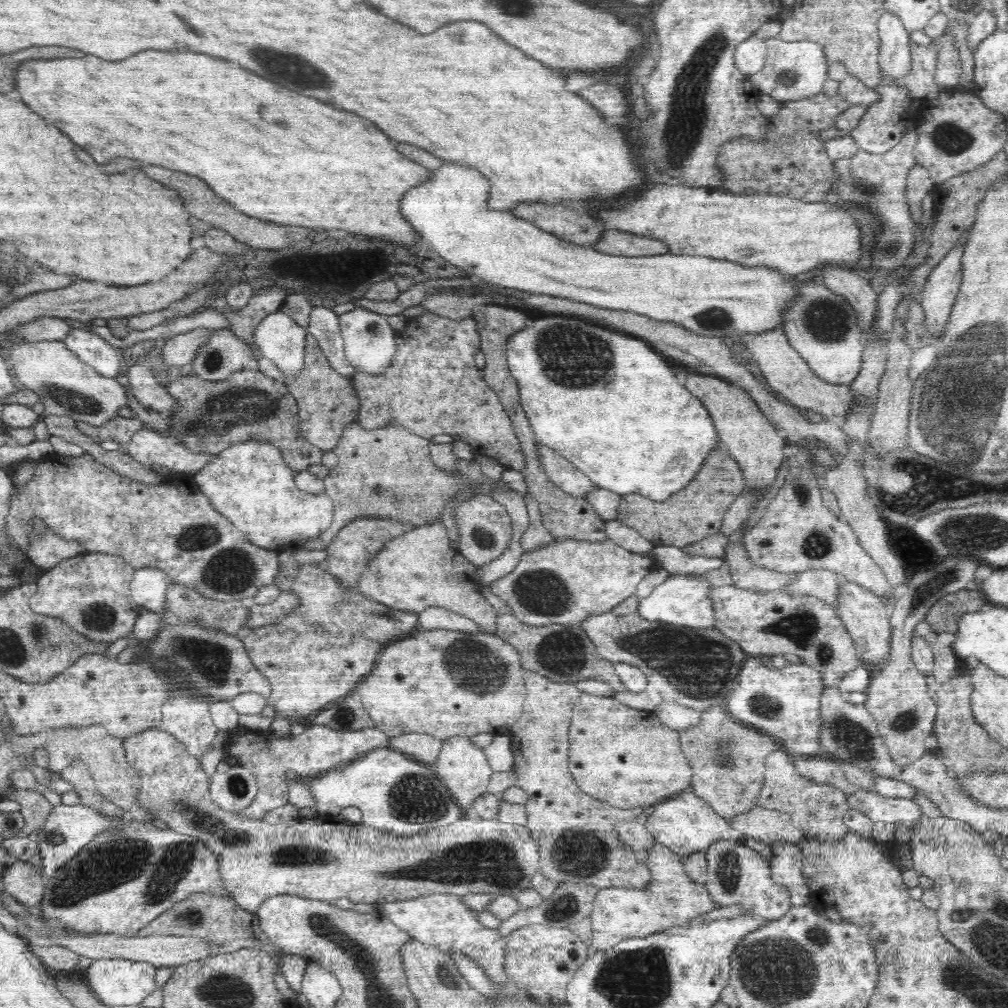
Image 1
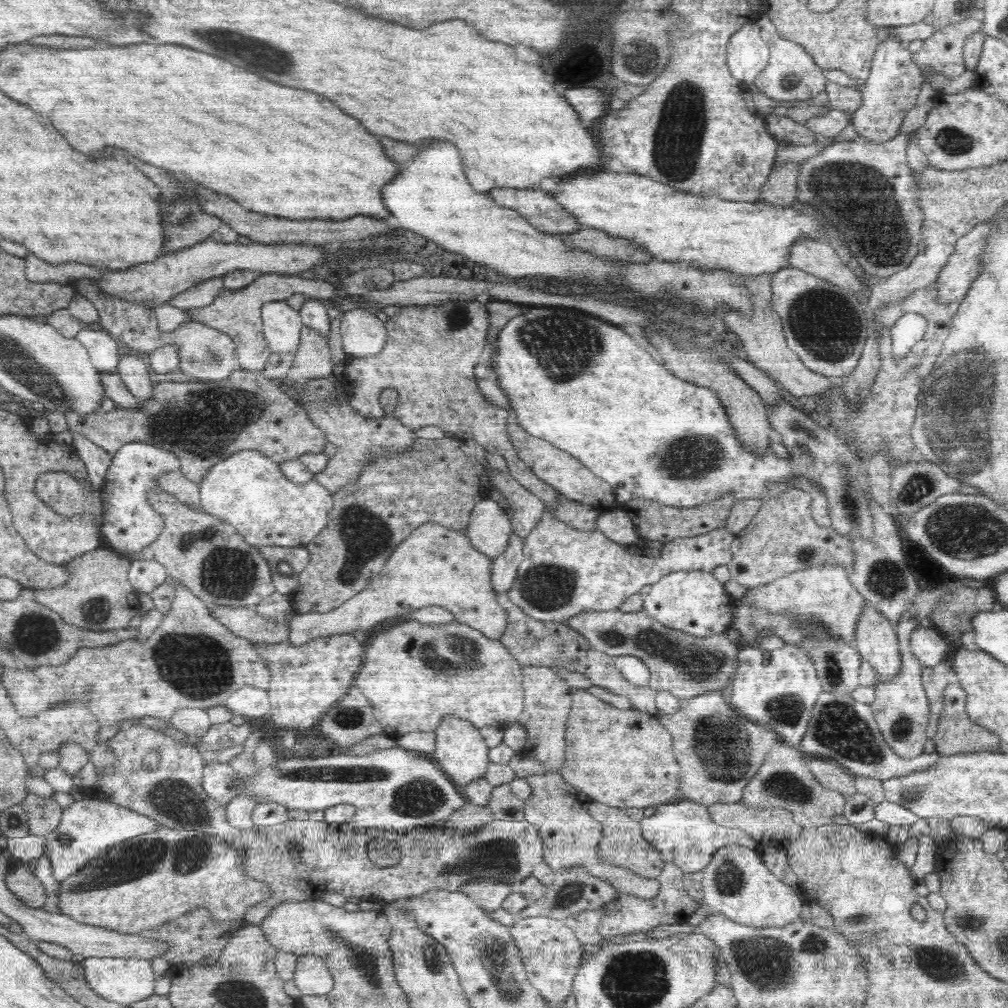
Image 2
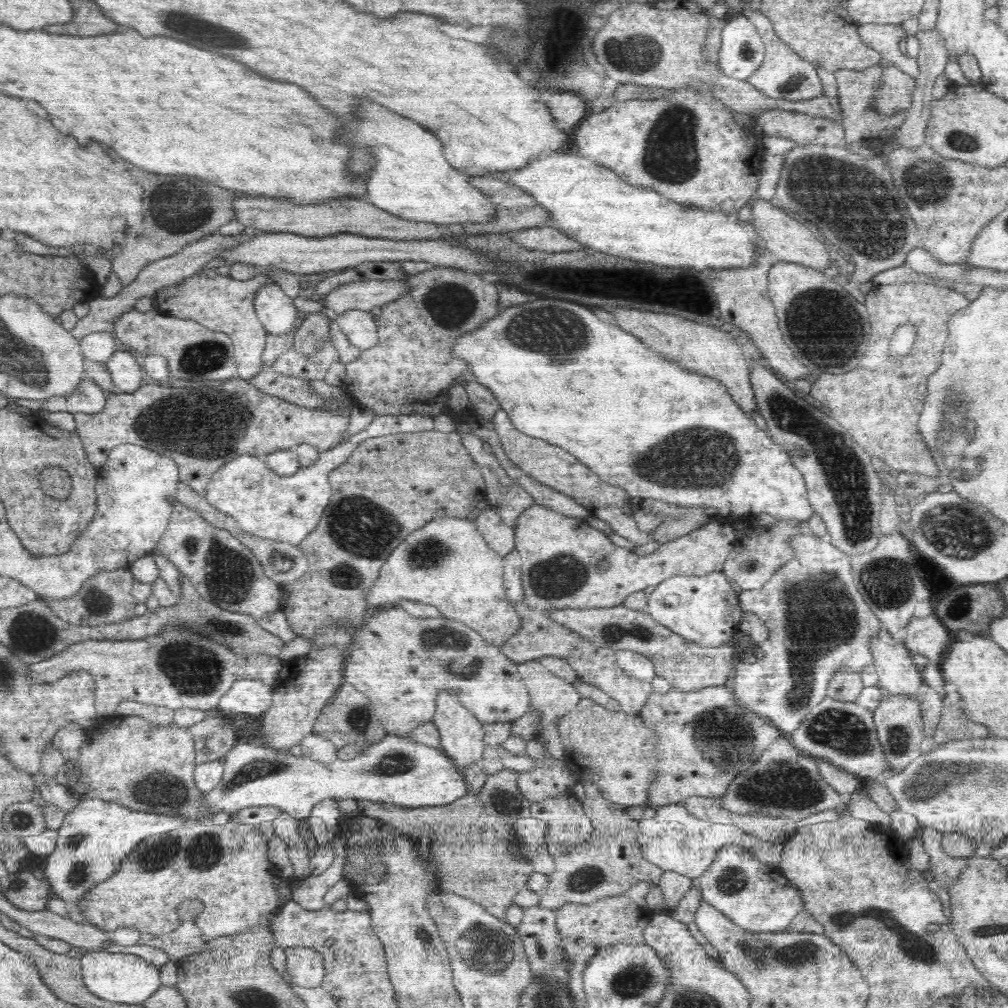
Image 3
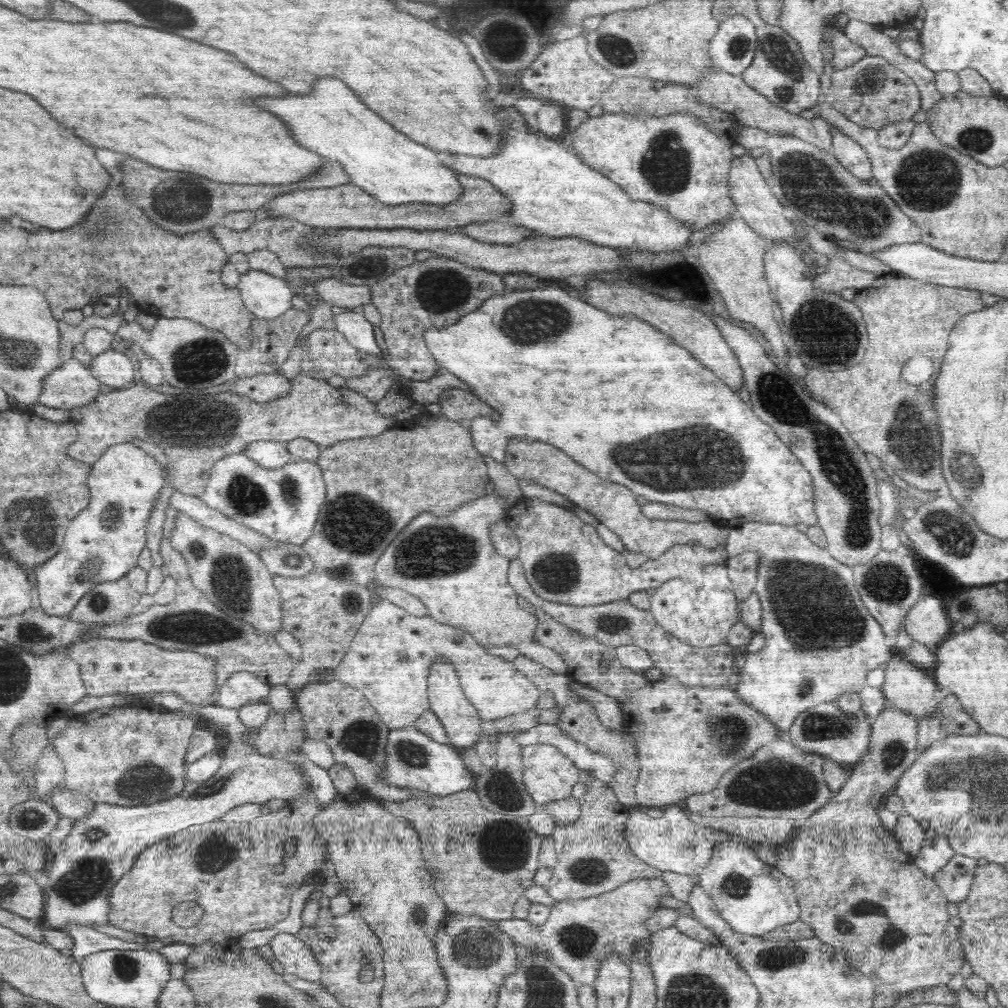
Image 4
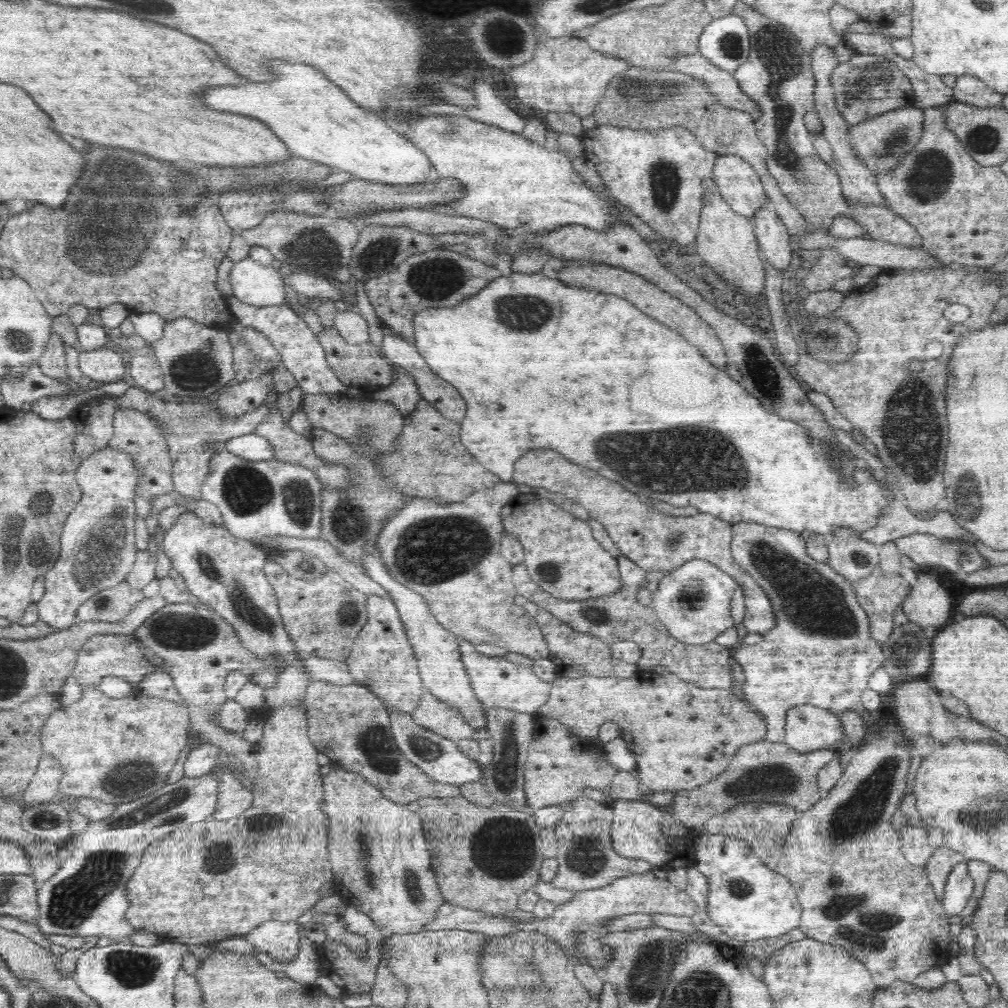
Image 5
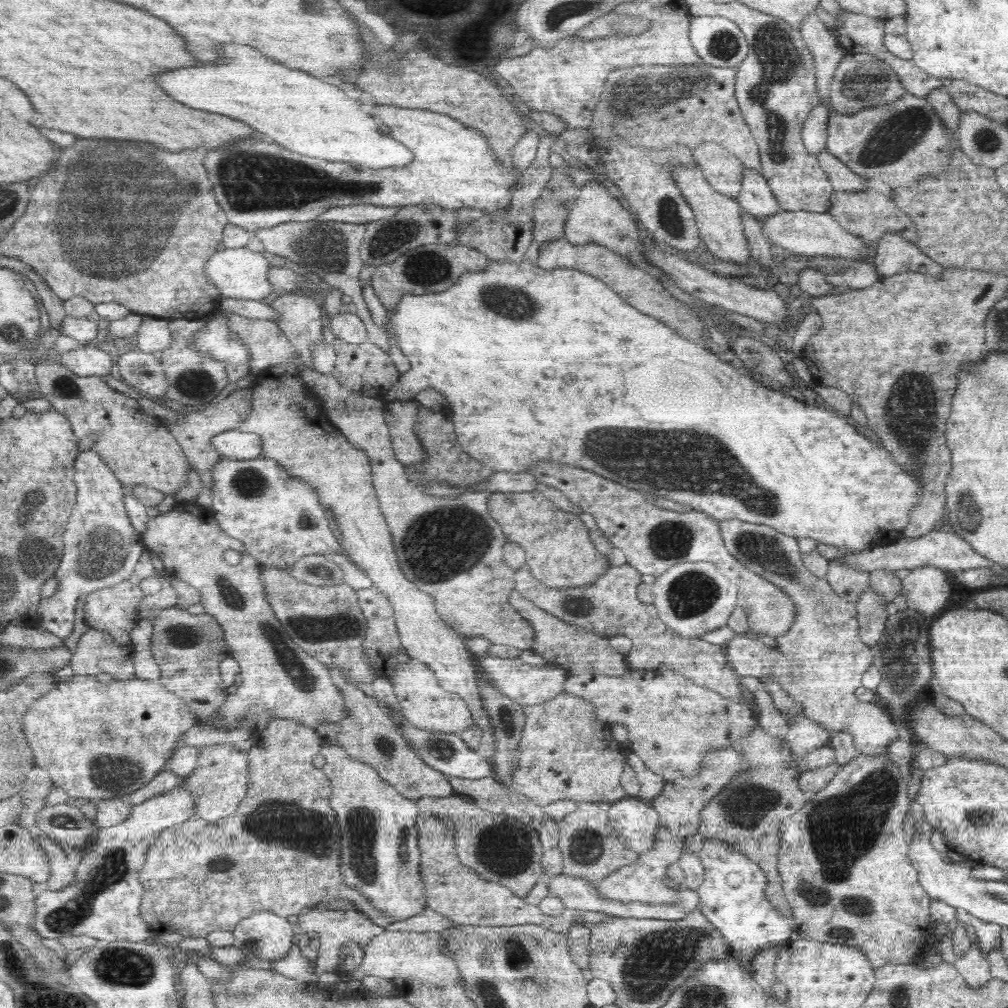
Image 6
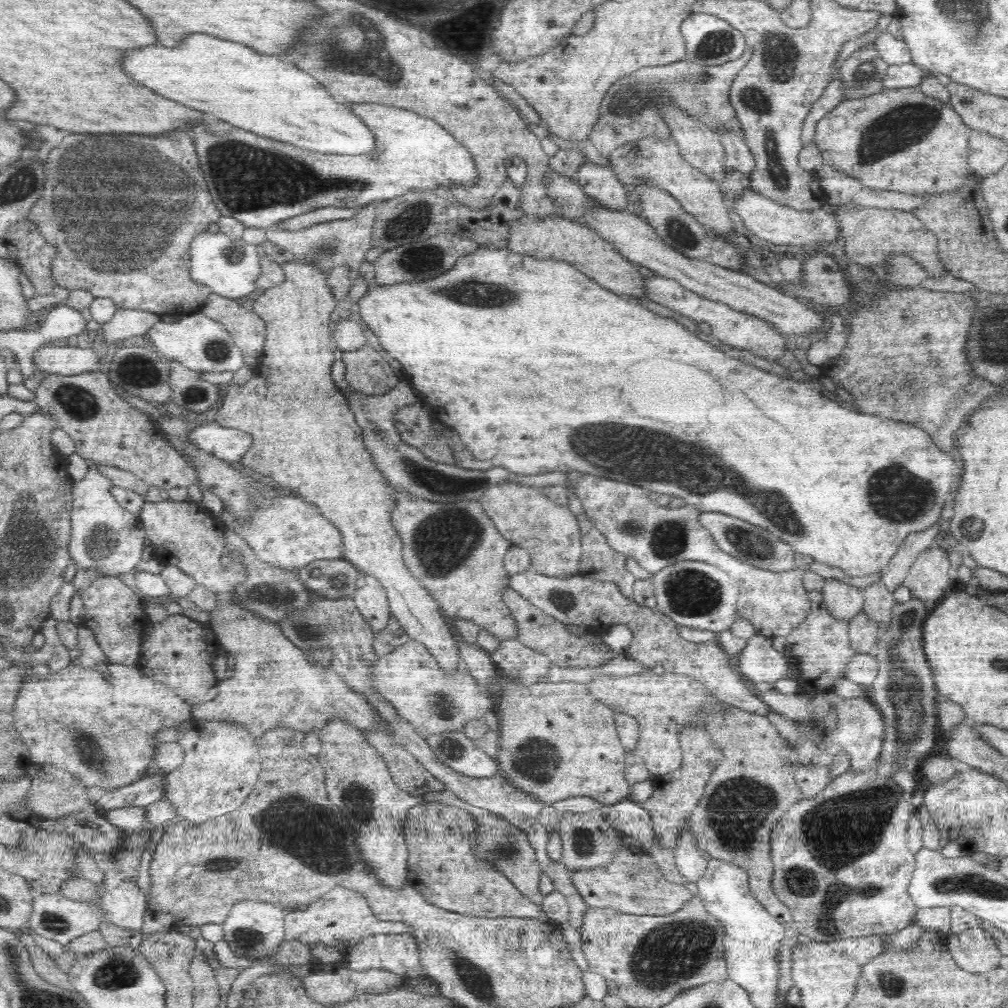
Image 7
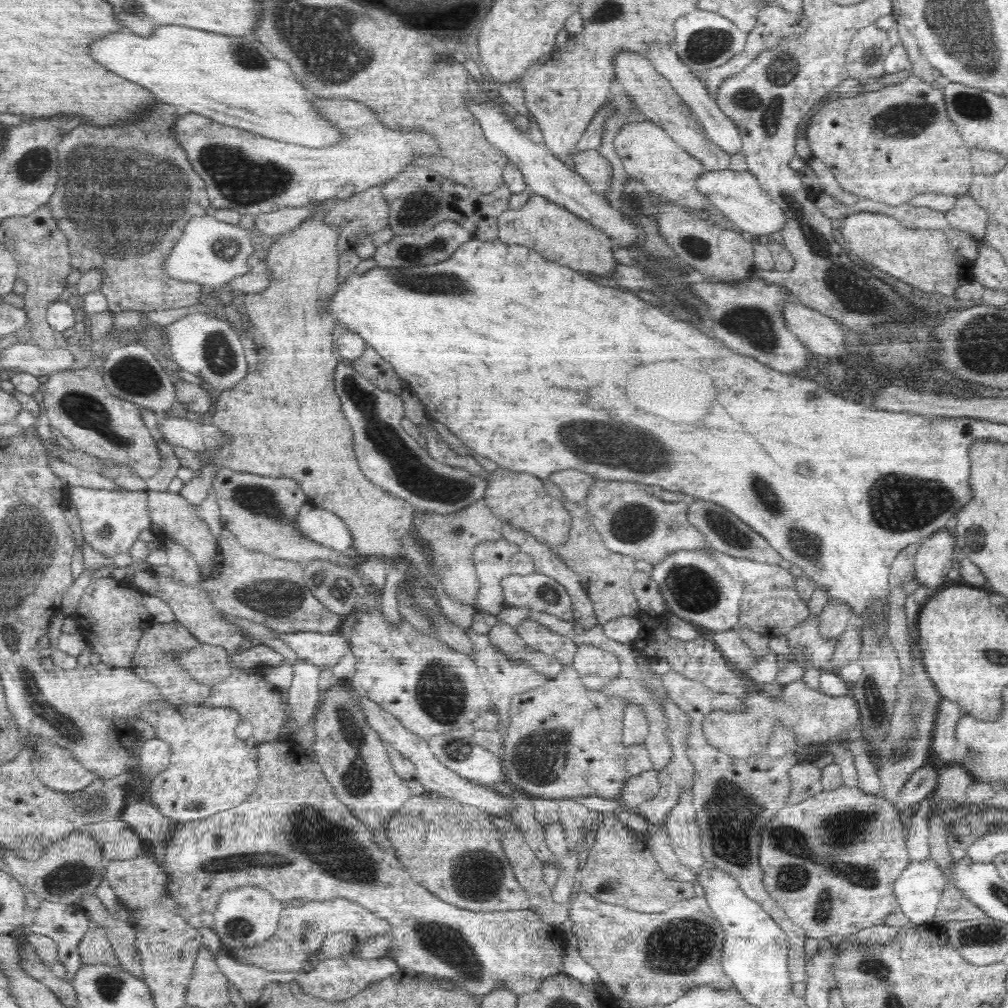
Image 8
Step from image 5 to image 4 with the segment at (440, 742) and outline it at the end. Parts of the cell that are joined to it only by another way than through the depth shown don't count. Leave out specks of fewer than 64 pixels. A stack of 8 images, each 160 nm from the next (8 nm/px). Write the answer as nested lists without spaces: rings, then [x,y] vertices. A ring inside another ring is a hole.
[[[414,725],[391,729],[389,732],[384,779],[390,785],[404,789],[418,789],[430,793],[430,796],[443,797],[474,789],[475,777],[466,769],[459,751],[450,745],[435,742]]]

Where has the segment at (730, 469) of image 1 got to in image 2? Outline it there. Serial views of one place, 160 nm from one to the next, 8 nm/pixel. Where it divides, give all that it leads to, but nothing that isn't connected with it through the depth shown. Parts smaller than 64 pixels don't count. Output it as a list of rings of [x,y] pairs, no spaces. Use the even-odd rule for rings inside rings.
[[[728,492],[728,494],[720,496],[718,500],[712,500],[708,504],[700,504],[700,506],[692,506],[692,508],[666,506],[642,496],[634,497],[621,506],[622,510],[628,513],[635,528],[638,528],[640,538],[667,543],[674,539],[690,538],[712,532],[717,528],[725,528],[728,514],[734,503],[733,492]]]

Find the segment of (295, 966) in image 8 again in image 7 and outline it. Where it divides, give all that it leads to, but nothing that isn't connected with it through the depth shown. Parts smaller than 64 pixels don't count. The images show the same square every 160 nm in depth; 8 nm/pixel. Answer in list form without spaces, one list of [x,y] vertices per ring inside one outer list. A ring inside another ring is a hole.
[[[344,887],[333,888],[322,899],[315,900],[304,908],[290,910],[285,913],[284,920],[284,941],[296,939],[309,945],[317,943],[328,946],[344,943],[349,949],[356,946],[365,936],[411,932],[410,926],[403,922],[378,920],[366,899]]]

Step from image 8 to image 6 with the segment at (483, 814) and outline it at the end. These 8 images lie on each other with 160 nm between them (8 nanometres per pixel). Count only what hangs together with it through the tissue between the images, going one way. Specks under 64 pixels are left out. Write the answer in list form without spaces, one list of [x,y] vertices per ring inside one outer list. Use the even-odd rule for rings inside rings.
[[[419,811],[415,825],[421,852],[419,877],[422,879],[427,907],[443,914],[458,925],[514,926],[536,923],[544,928],[552,928],[559,933],[566,933],[573,922],[580,921],[591,928],[593,924],[614,917],[603,912],[586,912],[568,908],[560,916],[546,916],[537,906],[528,904],[525,898],[516,896],[502,884],[482,879],[478,873],[466,865],[456,862],[458,855],[456,850],[452,850],[454,848],[454,828],[446,819],[442,819],[440,815],[427,815]],[[452,852],[454,852],[454,864],[452,864]]]

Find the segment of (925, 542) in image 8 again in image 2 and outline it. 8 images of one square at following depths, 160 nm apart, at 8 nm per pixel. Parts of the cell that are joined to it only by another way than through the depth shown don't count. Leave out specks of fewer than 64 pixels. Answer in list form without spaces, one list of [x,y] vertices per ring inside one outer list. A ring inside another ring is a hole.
[[[916,628],[910,636],[910,651],[924,666],[936,666],[944,660],[946,652],[949,652],[950,643],[936,628]]]

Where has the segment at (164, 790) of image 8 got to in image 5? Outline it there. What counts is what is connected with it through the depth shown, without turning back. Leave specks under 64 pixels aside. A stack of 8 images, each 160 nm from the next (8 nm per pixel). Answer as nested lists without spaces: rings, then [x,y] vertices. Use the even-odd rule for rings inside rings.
[[[224,769],[219,774],[219,778],[222,778],[223,782],[219,782],[218,798],[212,818],[230,820],[230,818],[237,817],[250,806],[252,794],[228,769]]]

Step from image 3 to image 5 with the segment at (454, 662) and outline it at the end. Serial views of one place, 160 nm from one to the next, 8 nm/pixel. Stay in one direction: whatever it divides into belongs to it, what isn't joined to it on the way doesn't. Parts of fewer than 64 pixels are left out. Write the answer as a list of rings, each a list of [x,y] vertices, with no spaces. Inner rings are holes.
[[[374,594],[367,595],[365,608],[366,625],[358,634],[352,651],[344,662],[348,665],[351,676],[358,681],[358,685],[368,688],[376,695],[388,712],[402,710],[404,713],[410,713],[418,706],[422,680],[398,609],[389,596],[382,598]],[[458,638],[460,656],[472,689],[485,712],[492,707],[502,707],[516,713],[532,713],[548,702],[553,684],[540,680],[531,666],[514,664],[502,657],[486,656],[476,651],[475,645]]]

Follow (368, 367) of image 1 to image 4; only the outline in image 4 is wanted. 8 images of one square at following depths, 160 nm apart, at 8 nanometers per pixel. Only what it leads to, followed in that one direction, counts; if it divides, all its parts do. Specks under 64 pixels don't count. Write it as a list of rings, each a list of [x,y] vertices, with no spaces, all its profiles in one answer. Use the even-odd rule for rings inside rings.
[[[345,310],[335,316],[335,328],[357,349],[368,354],[380,354],[378,344],[374,339],[374,327],[364,317],[364,313]]]

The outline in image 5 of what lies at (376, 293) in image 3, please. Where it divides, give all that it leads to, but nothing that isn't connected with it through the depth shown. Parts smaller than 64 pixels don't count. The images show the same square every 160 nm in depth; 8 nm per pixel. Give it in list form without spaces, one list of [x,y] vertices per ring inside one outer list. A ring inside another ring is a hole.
[[[290,274],[283,278],[286,285],[291,286],[297,293],[305,293],[318,298],[329,298],[334,302],[343,300],[346,293],[332,285],[331,280],[325,277],[305,274]]]

